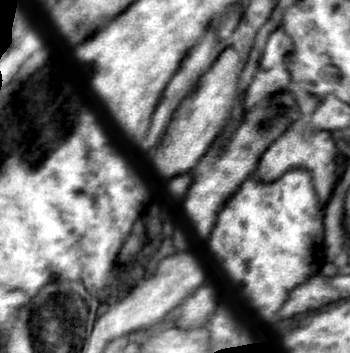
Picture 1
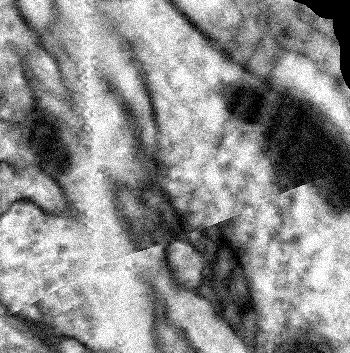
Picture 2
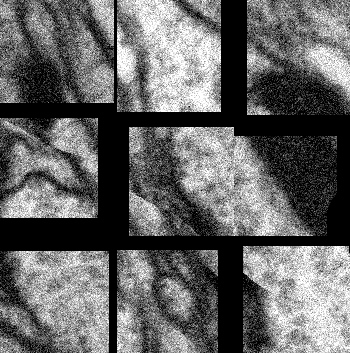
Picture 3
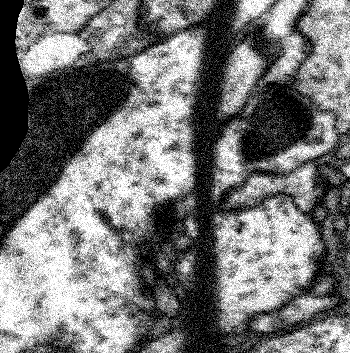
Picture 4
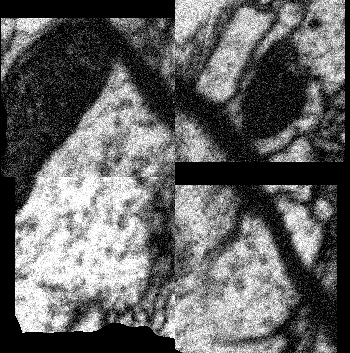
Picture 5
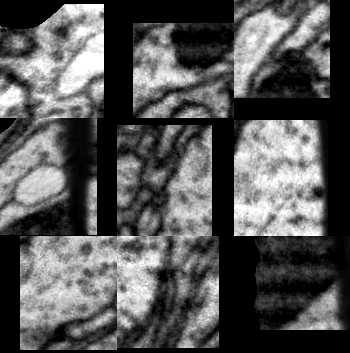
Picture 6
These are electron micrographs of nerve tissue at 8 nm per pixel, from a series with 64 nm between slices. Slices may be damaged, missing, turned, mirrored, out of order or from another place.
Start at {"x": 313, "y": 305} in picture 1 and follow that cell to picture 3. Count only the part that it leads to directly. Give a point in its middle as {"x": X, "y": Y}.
{"x": 19, "y": 319}

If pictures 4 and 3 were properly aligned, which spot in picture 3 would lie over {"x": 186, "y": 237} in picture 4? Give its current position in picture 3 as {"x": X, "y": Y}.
{"x": 183, "y": 266}

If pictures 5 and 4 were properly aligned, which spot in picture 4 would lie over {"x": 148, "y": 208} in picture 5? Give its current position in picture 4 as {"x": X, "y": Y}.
{"x": 135, "y": 279}

